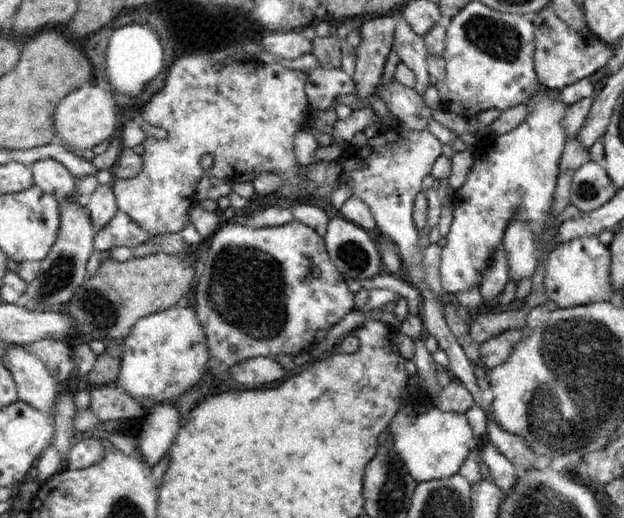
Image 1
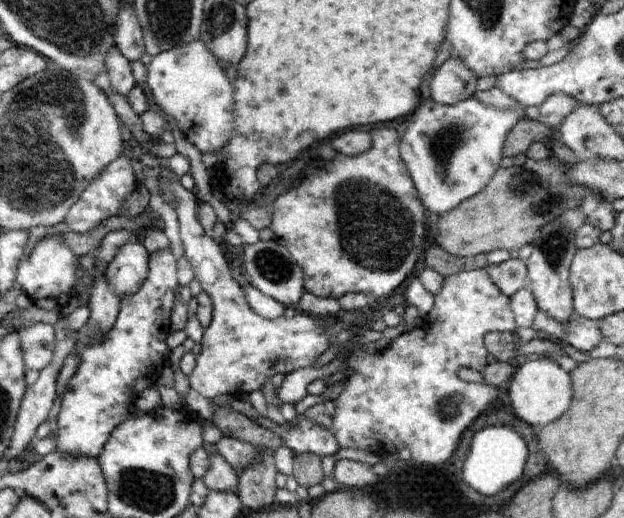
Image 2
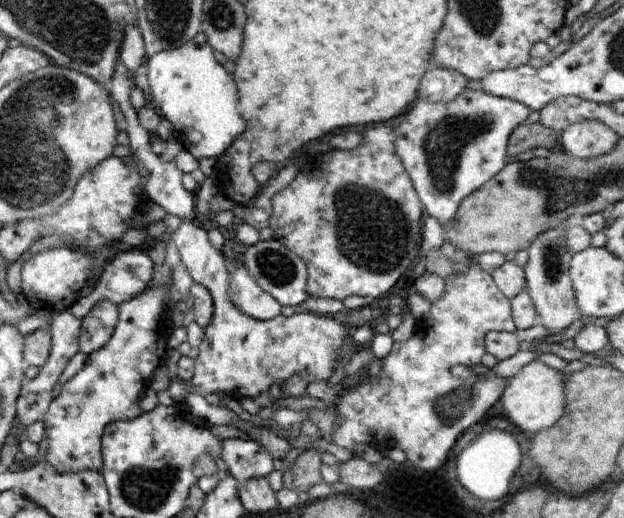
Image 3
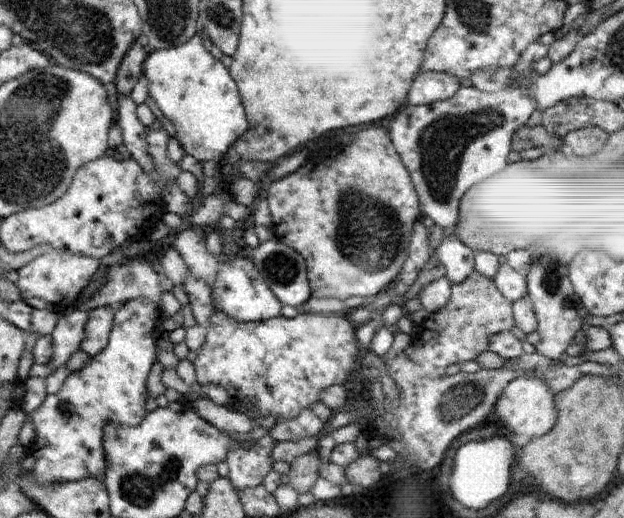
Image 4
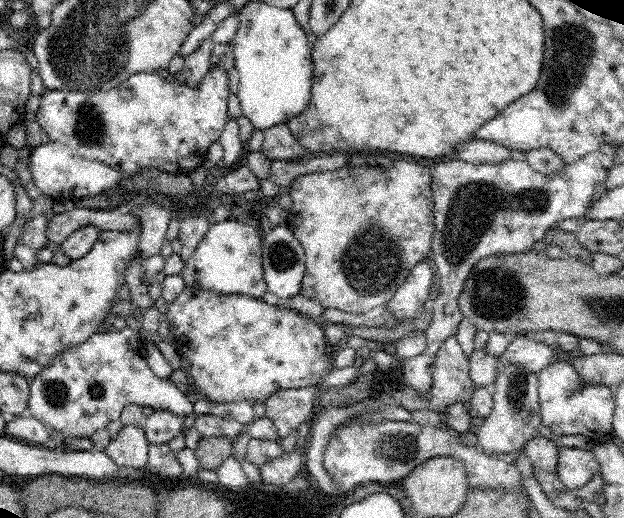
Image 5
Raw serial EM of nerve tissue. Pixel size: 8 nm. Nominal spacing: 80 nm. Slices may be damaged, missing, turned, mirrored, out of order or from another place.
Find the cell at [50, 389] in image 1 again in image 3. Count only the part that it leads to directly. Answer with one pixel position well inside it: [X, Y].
[589, 139]

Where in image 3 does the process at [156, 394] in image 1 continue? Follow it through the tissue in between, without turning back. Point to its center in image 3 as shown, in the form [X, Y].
[451, 149]

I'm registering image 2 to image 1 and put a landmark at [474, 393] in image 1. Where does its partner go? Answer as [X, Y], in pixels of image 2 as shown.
[143, 134]

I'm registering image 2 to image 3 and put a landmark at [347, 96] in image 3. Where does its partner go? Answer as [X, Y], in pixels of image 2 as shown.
[347, 96]

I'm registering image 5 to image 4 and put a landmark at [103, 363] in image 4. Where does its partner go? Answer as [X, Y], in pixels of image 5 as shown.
[79, 268]

